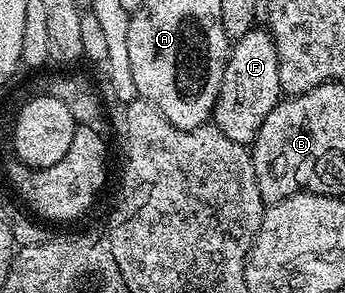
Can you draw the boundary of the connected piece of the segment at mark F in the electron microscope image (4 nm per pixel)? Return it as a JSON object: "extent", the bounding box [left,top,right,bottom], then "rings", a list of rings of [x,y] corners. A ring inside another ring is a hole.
{"extent":[211,26,282,146],"rings":[[[253,26],[240,40],[231,45],[226,70],[222,74],[222,86],[218,90],[211,123],[226,138],[248,146],[256,139],[266,114],[280,103],[282,93],[278,82],[278,50],[272,35],[264,26]]]}

